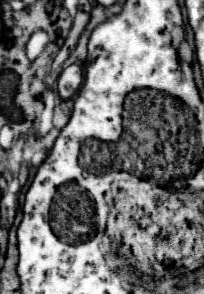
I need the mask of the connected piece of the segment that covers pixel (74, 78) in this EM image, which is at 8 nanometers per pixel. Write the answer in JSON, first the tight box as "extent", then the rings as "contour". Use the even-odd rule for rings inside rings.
{"extent":[57,64,83,100],"contour":[[[77,64],[67,66],[67,68],[61,72],[59,80],[57,80],[57,92],[59,92],[61,100],[73,98],[73,96],[79,92],[81,82],[83,82],[83,72],[81,72],[81,68],[79,68]]]}

